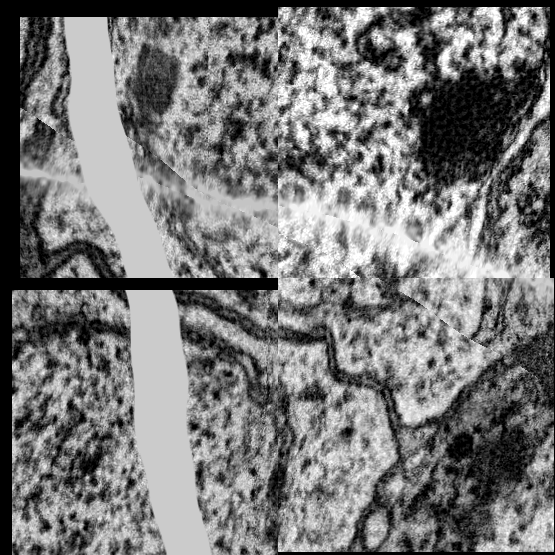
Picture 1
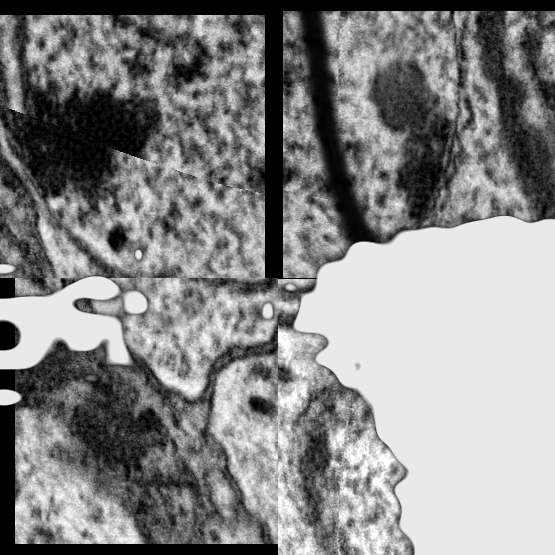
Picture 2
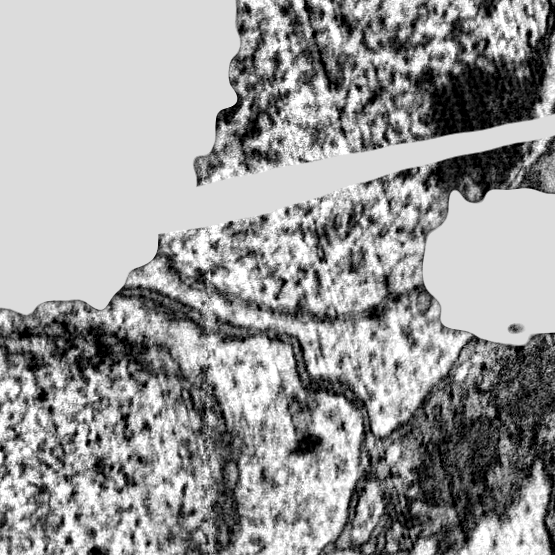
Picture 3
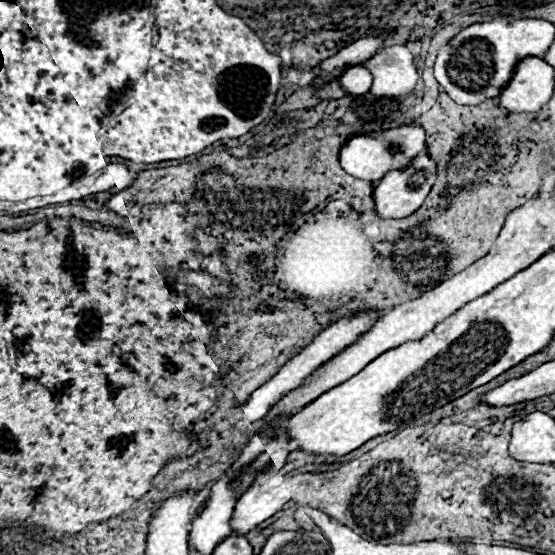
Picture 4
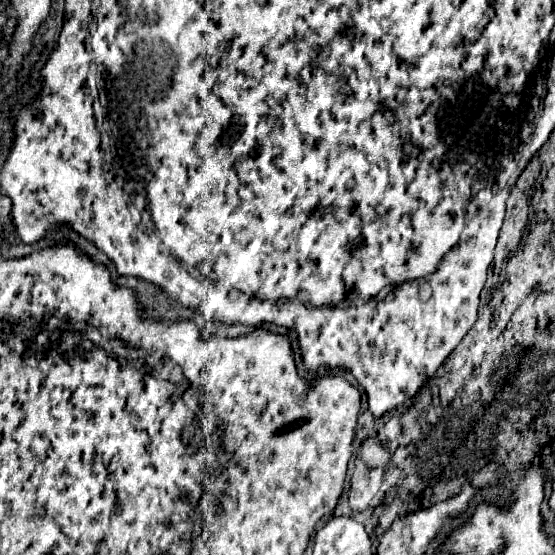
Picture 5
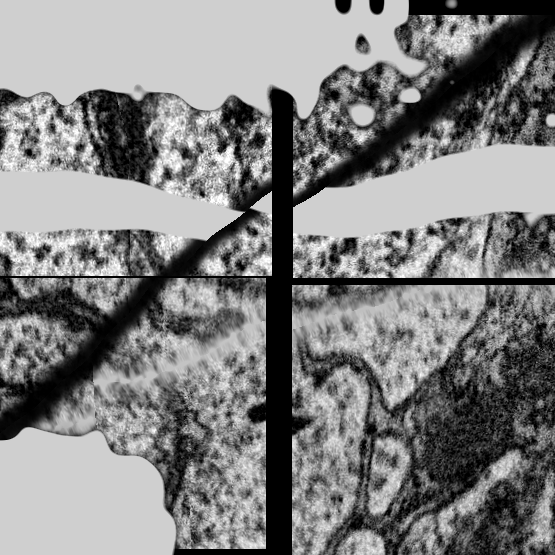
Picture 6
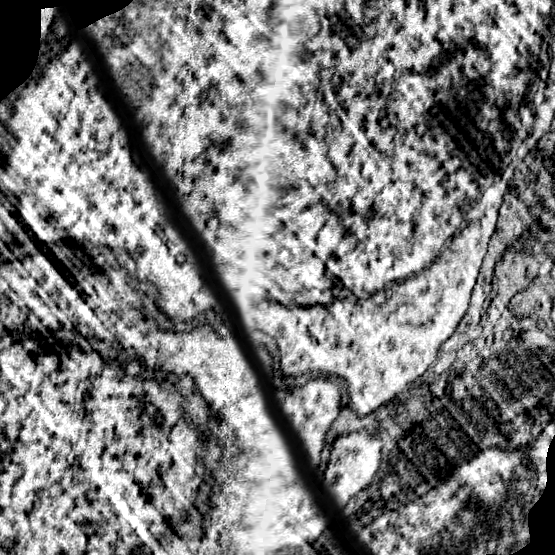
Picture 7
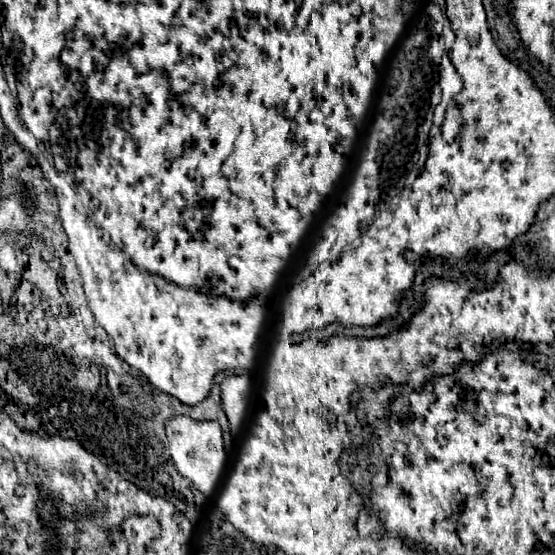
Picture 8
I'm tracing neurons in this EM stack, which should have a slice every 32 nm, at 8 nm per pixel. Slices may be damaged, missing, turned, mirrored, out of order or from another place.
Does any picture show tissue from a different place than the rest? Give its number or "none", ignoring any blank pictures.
4

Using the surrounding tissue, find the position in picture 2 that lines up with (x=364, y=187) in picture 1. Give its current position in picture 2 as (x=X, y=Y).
(x=176, y=199)

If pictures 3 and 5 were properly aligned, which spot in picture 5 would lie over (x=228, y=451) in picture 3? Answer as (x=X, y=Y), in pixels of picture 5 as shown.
(x=226, y=437)

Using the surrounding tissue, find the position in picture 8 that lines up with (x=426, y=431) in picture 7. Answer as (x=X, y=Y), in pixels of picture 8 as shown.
(x=129, y=426)

